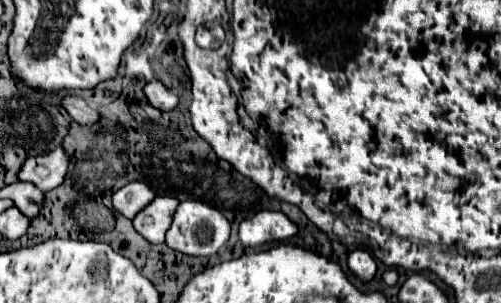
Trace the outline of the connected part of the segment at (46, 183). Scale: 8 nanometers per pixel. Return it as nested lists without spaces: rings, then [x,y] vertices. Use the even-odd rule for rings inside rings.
[[[57,147],[47,155],[29,157],[19,171],[19,179],[33,183],[41,191],[51,191],[65,181],[65,171],[69,171],[69,153]]]

